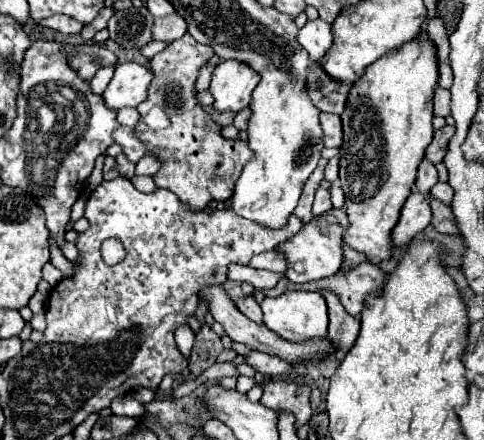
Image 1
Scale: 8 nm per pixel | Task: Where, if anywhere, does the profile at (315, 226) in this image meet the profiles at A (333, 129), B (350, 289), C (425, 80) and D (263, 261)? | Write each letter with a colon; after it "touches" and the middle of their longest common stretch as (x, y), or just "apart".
A: apart
B: touches (312, 280)
C: touches (346, 227)
D: touches (283, 257)

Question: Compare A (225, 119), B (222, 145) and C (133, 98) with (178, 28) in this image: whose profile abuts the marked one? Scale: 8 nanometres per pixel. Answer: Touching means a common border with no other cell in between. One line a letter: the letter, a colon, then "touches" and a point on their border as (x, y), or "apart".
A: apart
B: touches (179, 38)
C: apart

